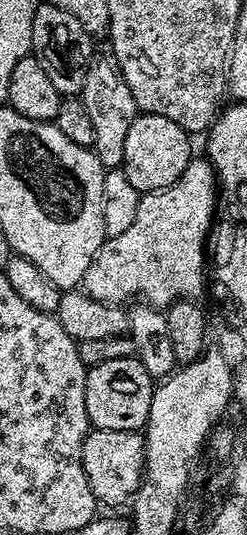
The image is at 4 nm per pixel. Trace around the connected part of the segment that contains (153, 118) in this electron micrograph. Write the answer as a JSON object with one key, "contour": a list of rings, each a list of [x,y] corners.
{"contour":[[[144,112],[135,117],[133,126],[129,126],[121,171],[141,194],[165,190],[173,186],[173,182],[177,182],[181,174],[185,174],[185,166],[189,166],[189,162],[193,159],[191,140],[192,137],[181,126],[177,126],[177,122],[161,118],[161,114]]]}

